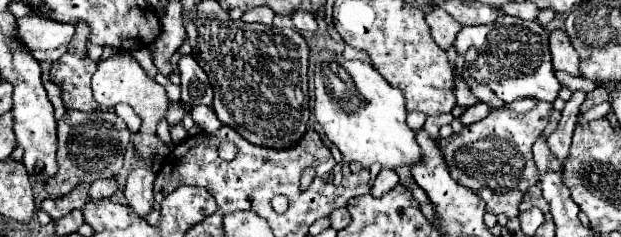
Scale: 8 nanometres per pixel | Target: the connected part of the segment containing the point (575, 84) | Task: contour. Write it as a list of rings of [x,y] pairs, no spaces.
[[[562,71],[555,72],[556,78],[560,80],[560,84],[566,84],[572,92],[574,90],[584,90],[584,92],[592,92],[594,88],[596,88],[596,84],[594,82],[590,82],[590,80],[586,80],[586,78],[570,78],[570,76],[566,76],[566,74],[562,74]]]

